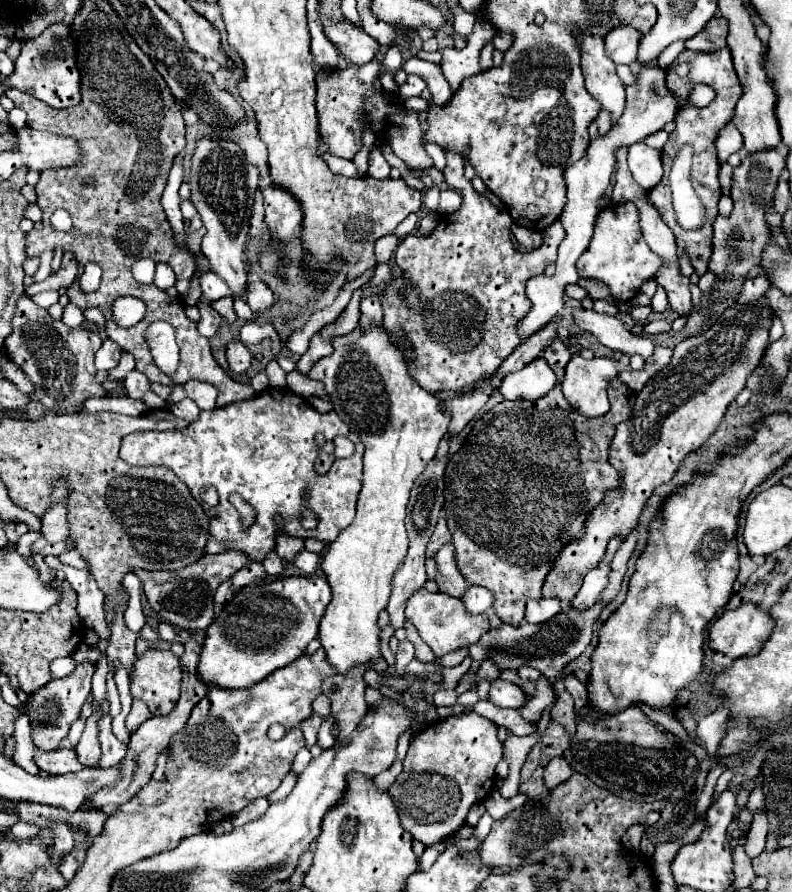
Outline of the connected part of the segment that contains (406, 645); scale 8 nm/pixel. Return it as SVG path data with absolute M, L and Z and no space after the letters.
M407 639L399 641L399 651L397 651L397 655L395 655L397 671L399 671L399 673L403 673L405 665L407 665L411 659L413 659L413 643L411 643L411 641L407 641Z

